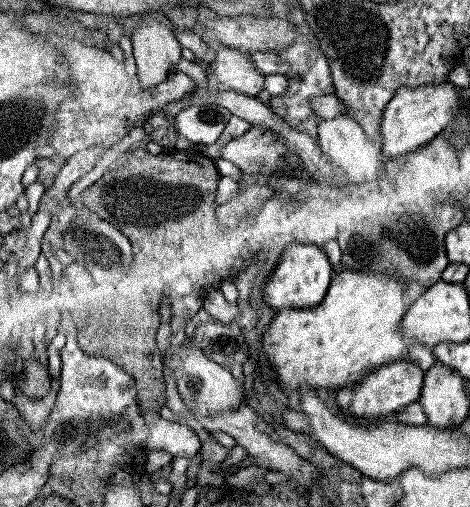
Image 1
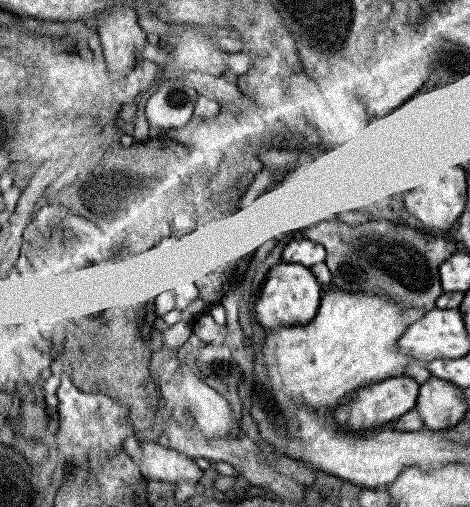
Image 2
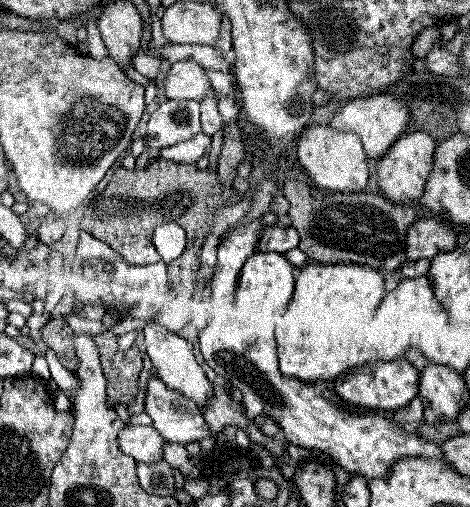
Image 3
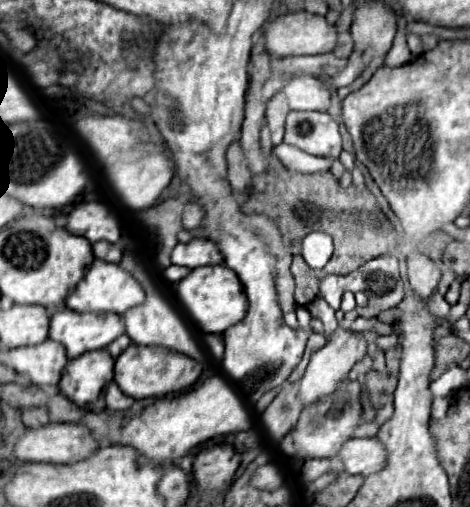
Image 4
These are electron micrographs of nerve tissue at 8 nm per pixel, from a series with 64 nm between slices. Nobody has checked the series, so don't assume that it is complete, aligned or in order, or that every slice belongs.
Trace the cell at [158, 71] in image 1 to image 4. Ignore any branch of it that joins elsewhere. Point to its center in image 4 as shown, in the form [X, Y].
[373, 23]

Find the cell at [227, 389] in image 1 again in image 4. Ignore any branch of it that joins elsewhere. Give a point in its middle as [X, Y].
[334, 360]

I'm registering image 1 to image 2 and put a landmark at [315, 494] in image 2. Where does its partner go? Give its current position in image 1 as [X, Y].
[312, 469]

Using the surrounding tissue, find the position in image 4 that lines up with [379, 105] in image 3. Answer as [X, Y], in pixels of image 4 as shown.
[90, 121]

